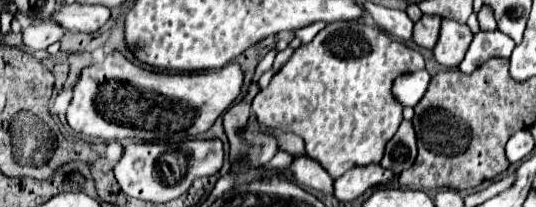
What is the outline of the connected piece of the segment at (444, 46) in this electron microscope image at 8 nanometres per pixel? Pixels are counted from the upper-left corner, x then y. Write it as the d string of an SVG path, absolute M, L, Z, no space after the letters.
M444 19L438 43L434 47L436 61L444 67L458 67L472 39L474 39L474 33L470 31L468 25Z

